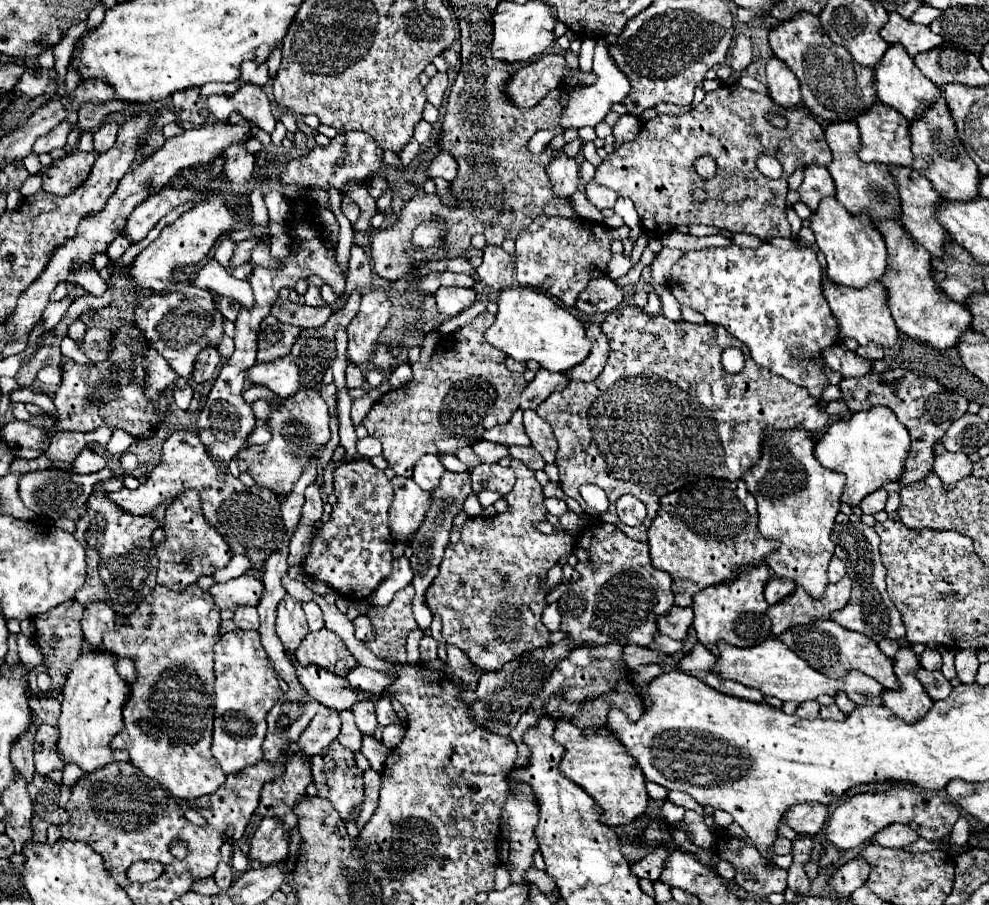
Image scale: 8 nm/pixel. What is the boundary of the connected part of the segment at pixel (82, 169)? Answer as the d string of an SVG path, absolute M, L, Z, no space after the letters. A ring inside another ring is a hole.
M73 152L65 158L53 162L49 168L43 170L43 190L55 196L67 196L69 192L77 190L83 180L87 180L87 174L91 172L91 166L99 154L97 152Z

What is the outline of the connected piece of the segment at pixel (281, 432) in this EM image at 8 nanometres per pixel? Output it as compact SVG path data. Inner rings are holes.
M299 390L281 404L273 404L273 414L267 422L273 428L273 438L265 446L247 446L237 454L239 470L249 472L255 482L267 486L281 496L291 492L291 484L299 478L303 464L315 454L319 444L327 444L331 438L329 432L329 414L327 404L317 390Z

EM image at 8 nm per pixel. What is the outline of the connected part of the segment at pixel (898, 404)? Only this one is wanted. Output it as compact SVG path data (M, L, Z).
M895 368L887 370L881 374L867 374L863 378L843 378L841 384L841 394L843 402L849 406L851 412L867 410L873 406L887 406L895 412L899 422L909 430L911 436L911 460L907 462L907 472L901 476L901 484L913 484L925 480L927 474L933 472L933 452L935 452L935 442L941 440L945 430L967 412L967 400L959 396L955 390L943 388L933 378L923 378L915 376L909 370Z

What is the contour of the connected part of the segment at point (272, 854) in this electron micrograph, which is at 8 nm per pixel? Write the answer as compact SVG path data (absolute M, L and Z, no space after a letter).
M263 818L253 840L251 840L251 860L259 860L263 864L281 862L289 854L291 834L285 828L281 818Z

